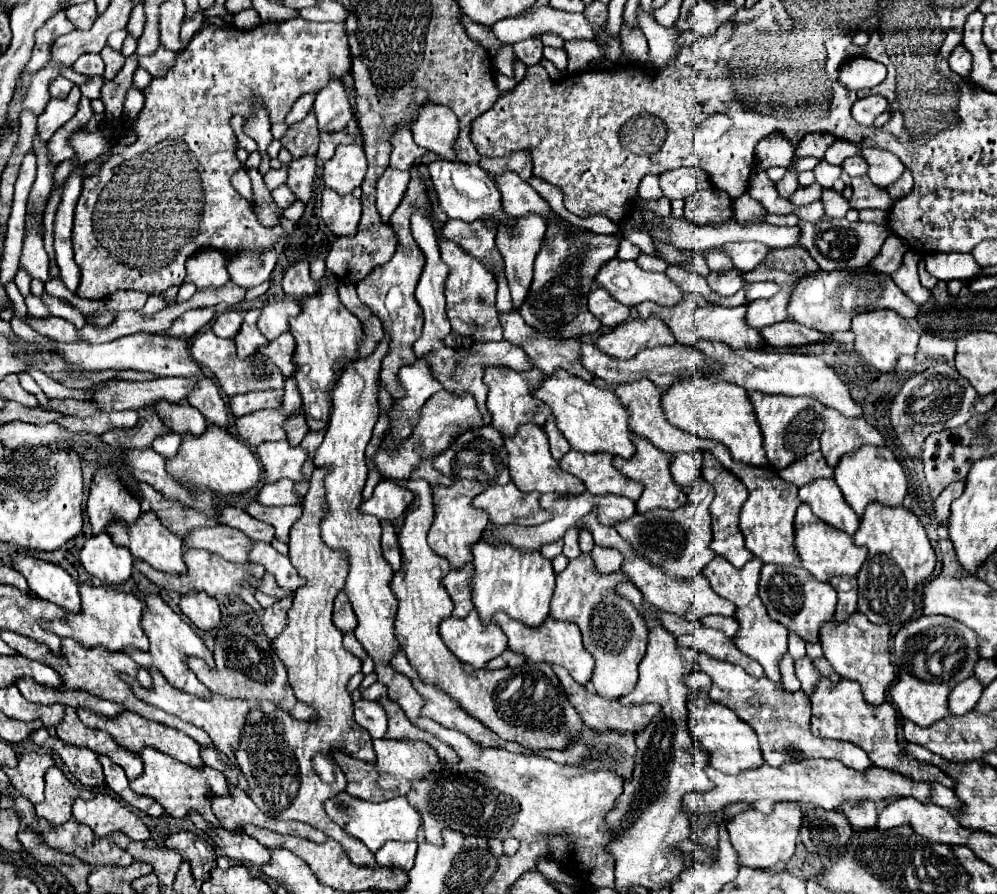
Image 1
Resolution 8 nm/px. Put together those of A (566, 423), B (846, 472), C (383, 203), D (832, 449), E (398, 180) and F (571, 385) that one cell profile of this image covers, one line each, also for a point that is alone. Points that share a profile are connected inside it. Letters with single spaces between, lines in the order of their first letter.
A F
B
C E
D

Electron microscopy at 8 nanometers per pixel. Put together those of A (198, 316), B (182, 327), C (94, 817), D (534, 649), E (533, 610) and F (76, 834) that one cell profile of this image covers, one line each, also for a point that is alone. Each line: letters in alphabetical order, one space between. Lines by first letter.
A B
C
D
E
F

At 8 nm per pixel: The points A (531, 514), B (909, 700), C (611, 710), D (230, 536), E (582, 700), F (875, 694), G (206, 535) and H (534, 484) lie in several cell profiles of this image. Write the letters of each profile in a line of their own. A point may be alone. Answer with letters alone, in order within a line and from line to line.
A
B
C E
D G
F
H

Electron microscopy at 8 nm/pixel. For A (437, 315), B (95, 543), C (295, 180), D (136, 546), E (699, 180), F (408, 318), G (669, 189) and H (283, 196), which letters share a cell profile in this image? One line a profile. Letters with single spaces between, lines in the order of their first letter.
A
B
C
D
E G
F
H

